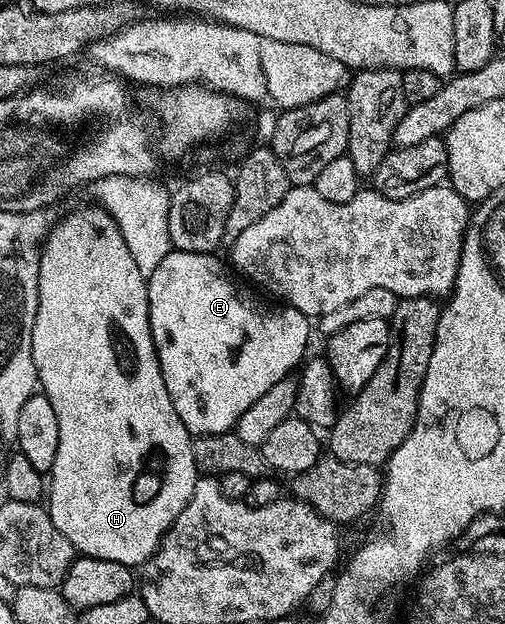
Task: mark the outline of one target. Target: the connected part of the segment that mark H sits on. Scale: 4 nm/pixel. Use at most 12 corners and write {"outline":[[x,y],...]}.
{"outline":[[51,225],[32,360],[52,524],[141,567],[200,477],[146,279]]}

